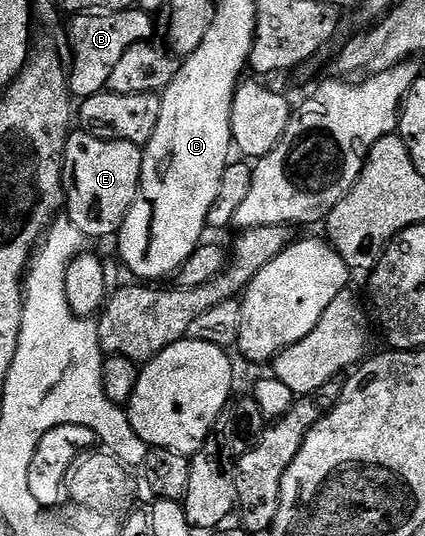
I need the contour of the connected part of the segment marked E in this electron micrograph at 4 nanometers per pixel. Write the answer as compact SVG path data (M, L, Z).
M85 131L71 132L62 166L64 213L87 239L113 238L142 187L142 149L127 141L105 141Z

